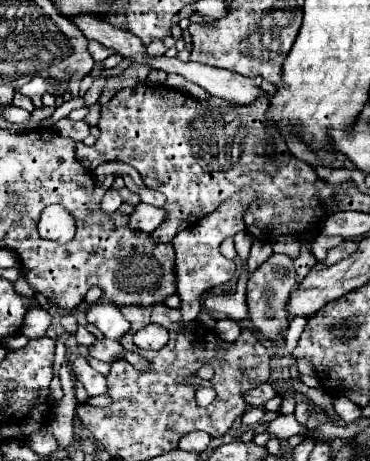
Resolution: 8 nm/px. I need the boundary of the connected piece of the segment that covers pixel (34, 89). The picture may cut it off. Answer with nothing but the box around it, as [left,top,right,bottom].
[19,78,51,108]

